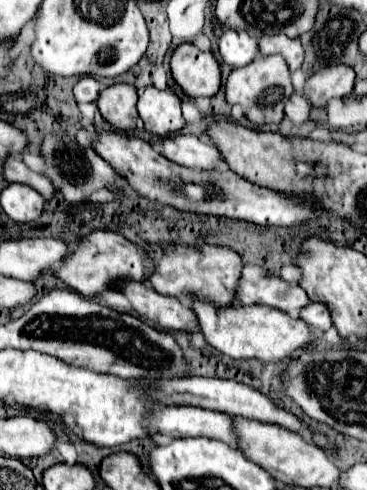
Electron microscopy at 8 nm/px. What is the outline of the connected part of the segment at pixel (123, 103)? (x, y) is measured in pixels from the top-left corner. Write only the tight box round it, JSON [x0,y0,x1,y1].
[99,85,137,133]

